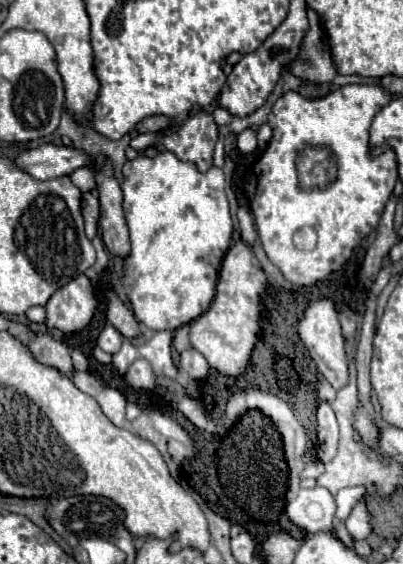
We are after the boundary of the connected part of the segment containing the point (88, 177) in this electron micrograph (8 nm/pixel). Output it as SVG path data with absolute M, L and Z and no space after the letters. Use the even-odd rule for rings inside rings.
M78 168L70 174L70 180L82 190L82 192L92 192L96 190L96 172L92 168Z

